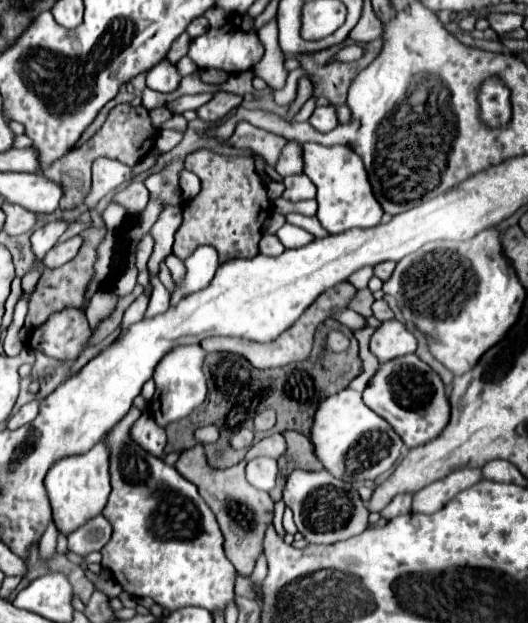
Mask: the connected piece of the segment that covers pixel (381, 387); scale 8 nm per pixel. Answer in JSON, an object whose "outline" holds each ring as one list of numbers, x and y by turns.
{"outline":[[418,355,396,357,394,361,380,365,378,373,370,381,362,397,372,411,376,411,392,425,392,429,410,449,436,439,442,433,442,427,446,427,450,421,446,387,440,375]]}

